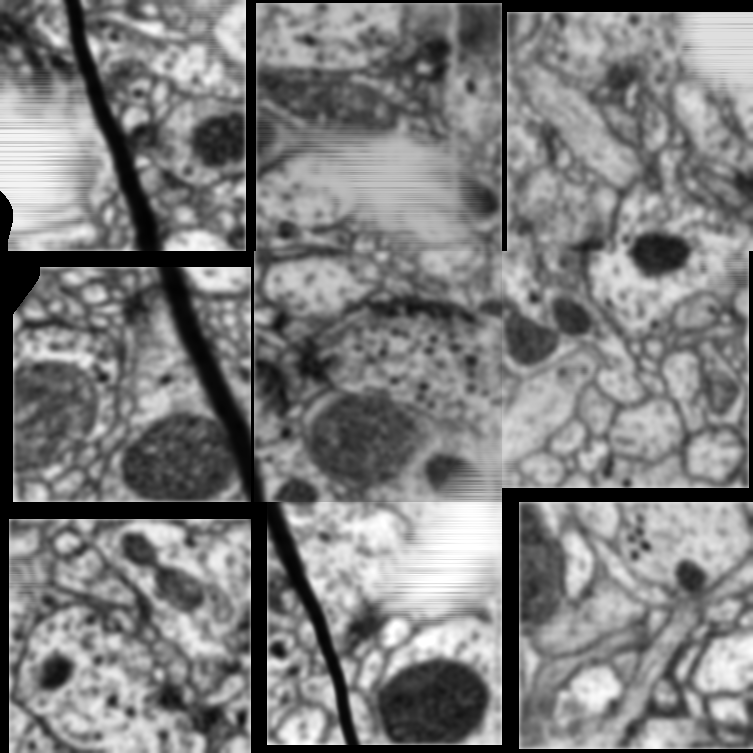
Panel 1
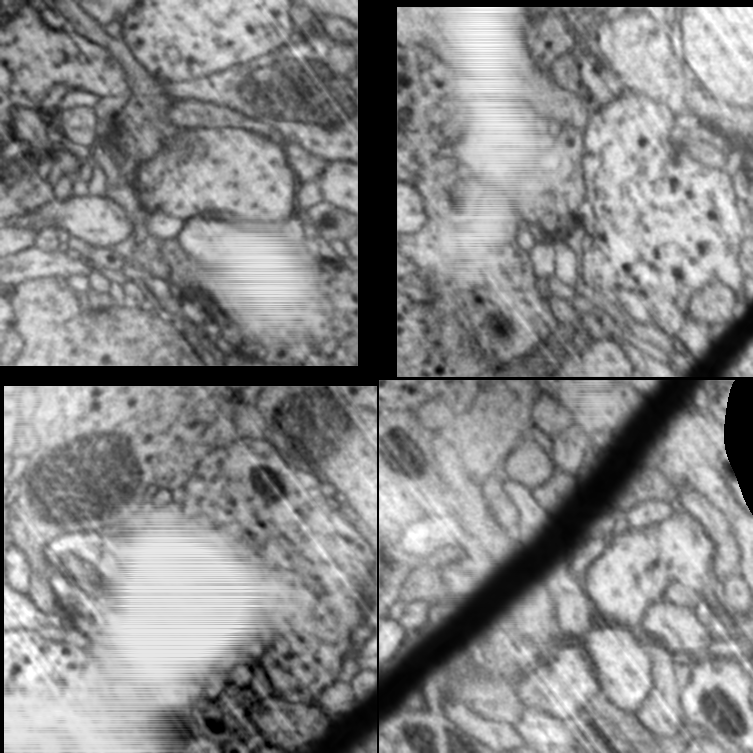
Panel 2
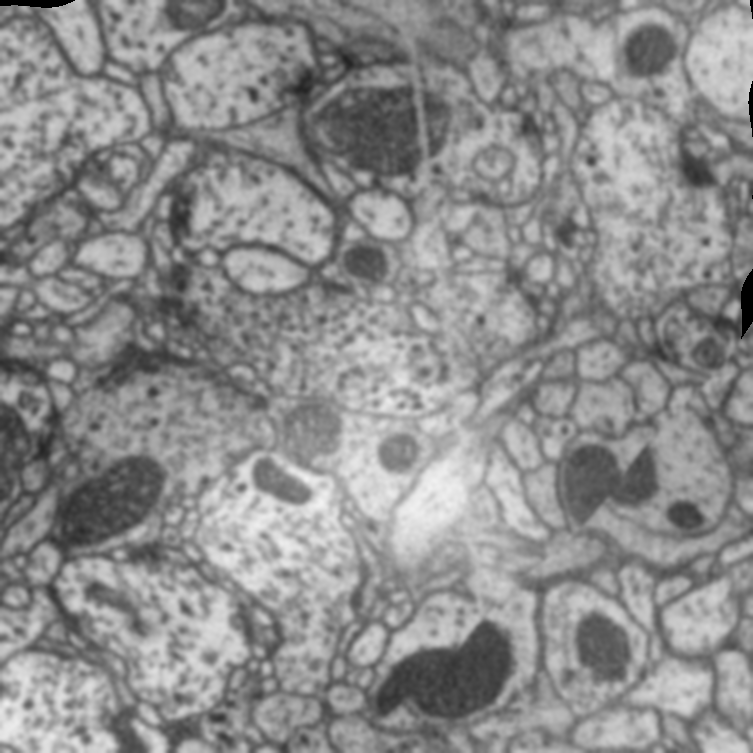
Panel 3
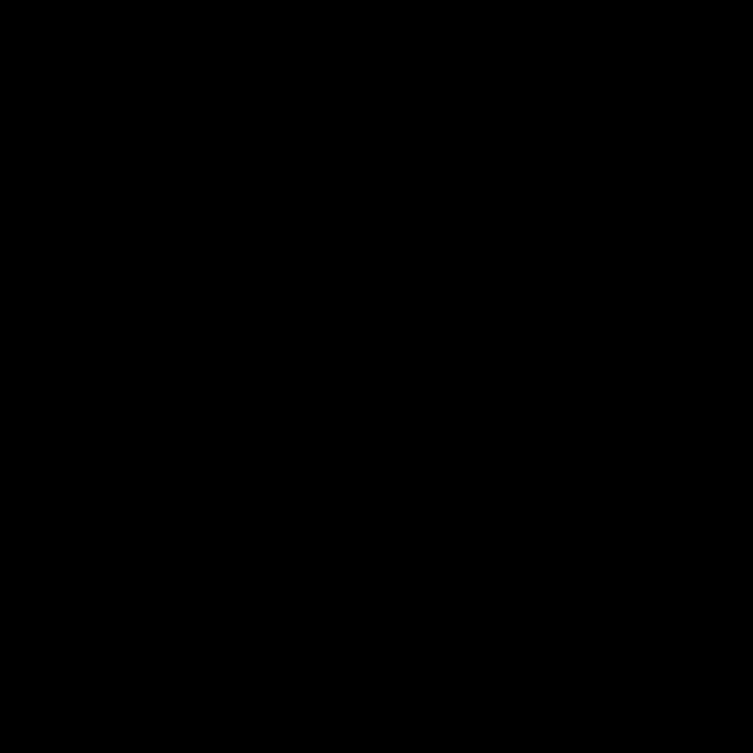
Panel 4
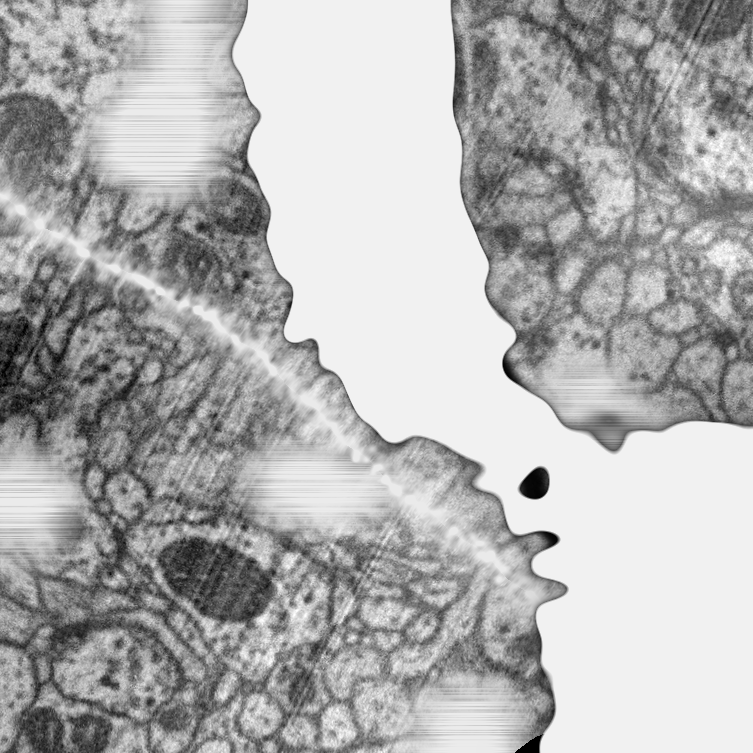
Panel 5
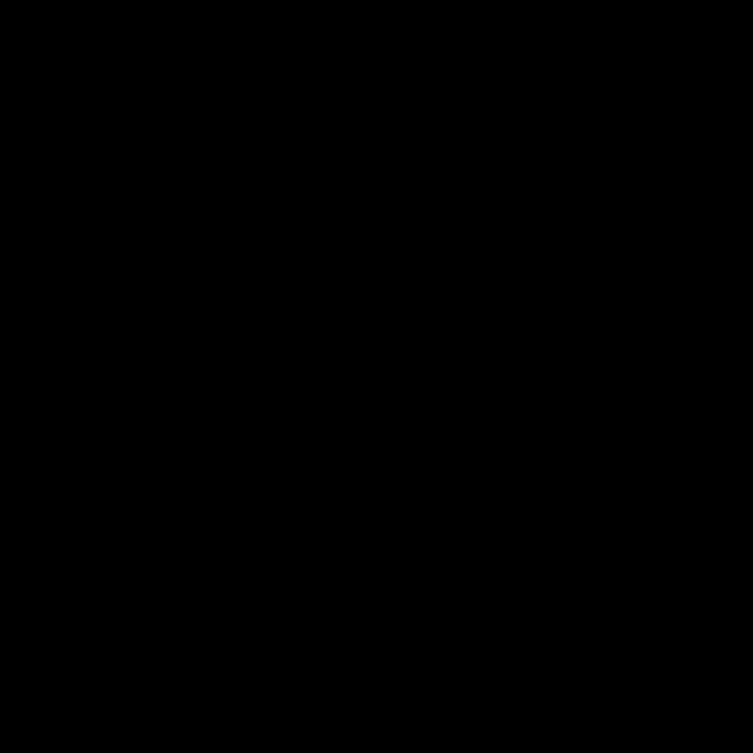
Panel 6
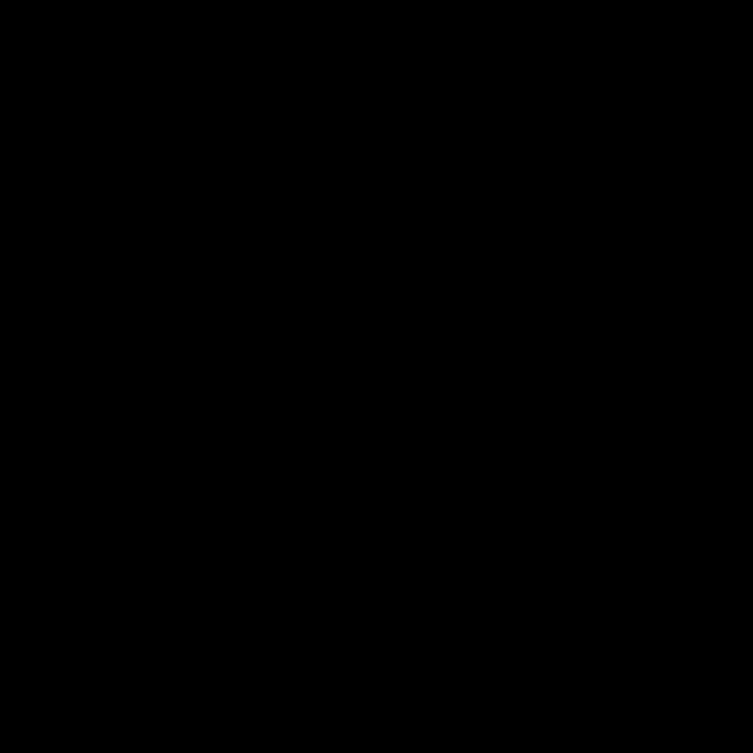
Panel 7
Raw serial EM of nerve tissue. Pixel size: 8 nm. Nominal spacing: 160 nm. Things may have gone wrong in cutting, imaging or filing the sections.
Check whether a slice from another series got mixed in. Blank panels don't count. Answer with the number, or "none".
none

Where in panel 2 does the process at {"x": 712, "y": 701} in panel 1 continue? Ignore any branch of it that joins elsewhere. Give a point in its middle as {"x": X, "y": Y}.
{"x": 675, "y": 628}

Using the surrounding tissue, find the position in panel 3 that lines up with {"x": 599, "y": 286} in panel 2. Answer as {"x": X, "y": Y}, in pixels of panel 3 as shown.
{"x": 593, "y": 292}

